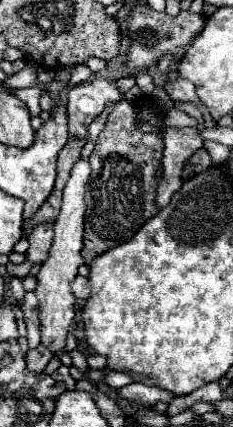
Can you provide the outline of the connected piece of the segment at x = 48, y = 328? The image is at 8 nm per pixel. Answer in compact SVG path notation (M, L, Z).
M78 158L78 162L74 164L70 178L66 182L64 188L64 198L62 198L62 208L60 208L60 216L54 222L54 240L52 240L52 248L50 248L50 256L48 260L42 264L36 280L36 296L40 302L40 322L42 322L42 344L46 348L50 348L54 354L64 350L66 346L66 334L68 328L74 320L76 314L76 296L72 294L72 280L78 276L78 266L84 264L82 260L82 236L84 236L84 212L86 212L86 200L84 200L84 188L88 184L90 178L90 164L84 158Z

